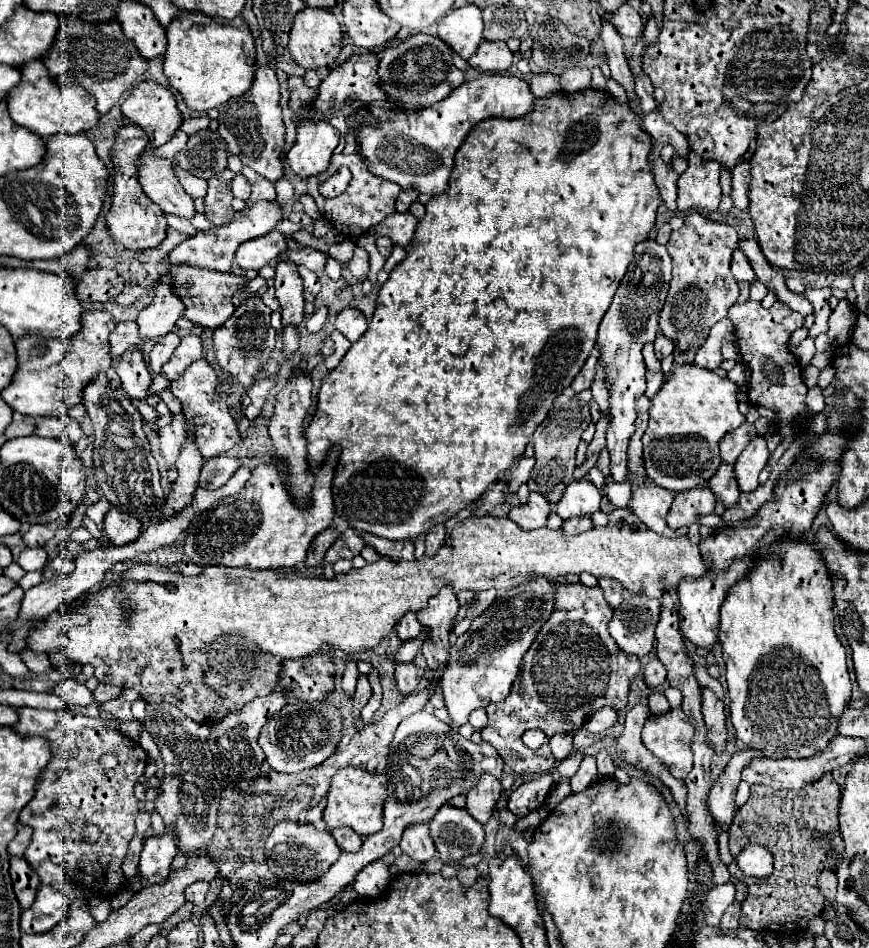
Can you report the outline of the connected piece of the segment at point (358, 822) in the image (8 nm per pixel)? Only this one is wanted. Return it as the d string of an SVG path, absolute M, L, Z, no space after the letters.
M344 767L334 773L330 789L326 793L324 823L326 831L336 827L350 827L358 835L368 837L382 827L382 803L386 799L386 777L382 773L368 773L356 767Z

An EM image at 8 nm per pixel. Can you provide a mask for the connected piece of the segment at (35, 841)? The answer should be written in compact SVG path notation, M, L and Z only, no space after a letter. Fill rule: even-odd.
M18 709L18 723L14 725L16 733L32 733L32 735L42 735L50 741L52 745L52 761L50 765L44 769L40 783L36 787L36 795L34 799L22 809L18 823L20 825L28 825L32 827L34 835L30 845L26 847L26 861L30 865L38 865L44 859L54 861L56 865L60 865L66 875L84 885L86 889L96 891L96 895L100 899L112 899L120 889L122 889L122 861L126 857L128 851L128 843L134 837L134 819L138 813L138 801L134 797L134 785L138 781L140 775L144 775L144 767L146 767L146 751L140 747L140 743L136 743L134 739L126 737L124 733L120 733L118 729L112 729L104 719L100 717L84 717L84 715L76 715L70 709L62 709L62 711L46 711L46 709ZM104 753L112 753L118 759L118 765L114 769L102 769L100 767L100 755ZM84 825L98 825L100 829L100 839L96 843L84 843Z

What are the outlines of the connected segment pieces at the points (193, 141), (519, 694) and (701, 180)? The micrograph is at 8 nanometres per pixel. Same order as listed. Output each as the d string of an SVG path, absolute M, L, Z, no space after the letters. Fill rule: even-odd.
M202 129L190 135L186 149L176 155L176 165L180 165L180 169L188 169L194 177L210 179L226 169L228 155L228 145L220 135L212 133L212 129Z
M556 583L556 599L558 603L552 617L544 623L522 659L510 695L486 707L488 725L480 731L482 739L488 741L518 775L542 775L550 771L556 761L548 745L528 751L522 743L522 735L528 729L540 729L550 739L558 733L580 729L588 717L602 707L614 707L620 713L628 703L630 683L640 675L640 659L624 653L608 633L612 607L600 587Z
M688 153L688 169L678 179L678 209L698 209L702 213L714 211L720 203L720 163L704 161L698 153Z

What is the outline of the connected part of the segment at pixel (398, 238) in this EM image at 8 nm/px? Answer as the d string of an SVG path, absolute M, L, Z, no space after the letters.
M394 213L392 217L386 217L380 225L374 227L376 235L388 235L394 245L408 247L410 239L414 237L414 229L418 225L418 219L412 213Z

